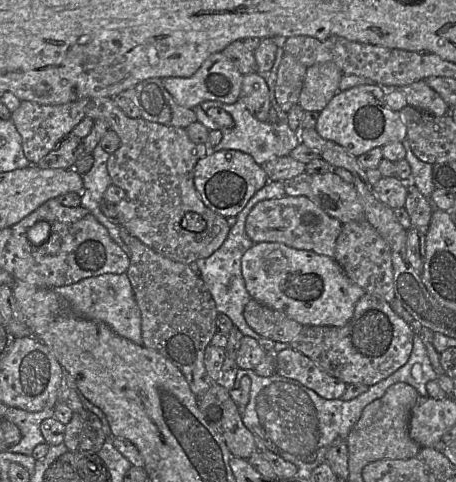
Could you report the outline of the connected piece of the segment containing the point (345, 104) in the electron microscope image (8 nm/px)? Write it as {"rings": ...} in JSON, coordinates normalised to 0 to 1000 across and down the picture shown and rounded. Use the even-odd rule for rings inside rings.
{"rings":[[[805,174],[743,189],[700,232],[691,270],[700,282],[730,293],[776,326],[836,307],[857,295],[882,295],[893,263],[877,232],[862,230],[844,210],[846,187],[827,174]]]}

